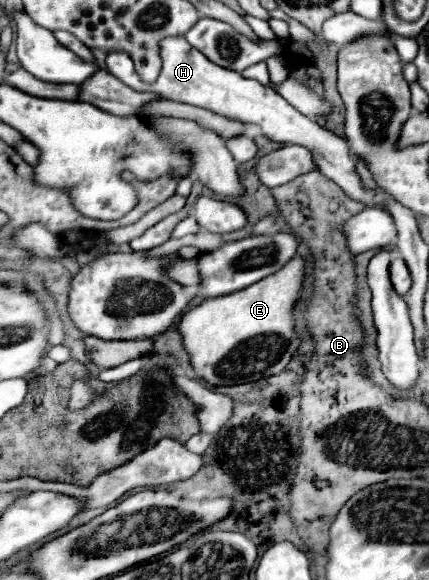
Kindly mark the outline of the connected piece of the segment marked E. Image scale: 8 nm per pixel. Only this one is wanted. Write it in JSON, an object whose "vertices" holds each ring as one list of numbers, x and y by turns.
{"vertices":[[295,256,281,270,251,284,249,288,243,288,243,290,227,294,227,296,207,298,199,306,185,312,181,318,179,330,183,334,183,344,185,344,187,352,191,354,191,364,193,364,195,372,211,386,255,382,255,380,269,378,273,374,283,372,301,344,301,340,297,338,295,306,301,300,303,278,305,278,305,258]]}

